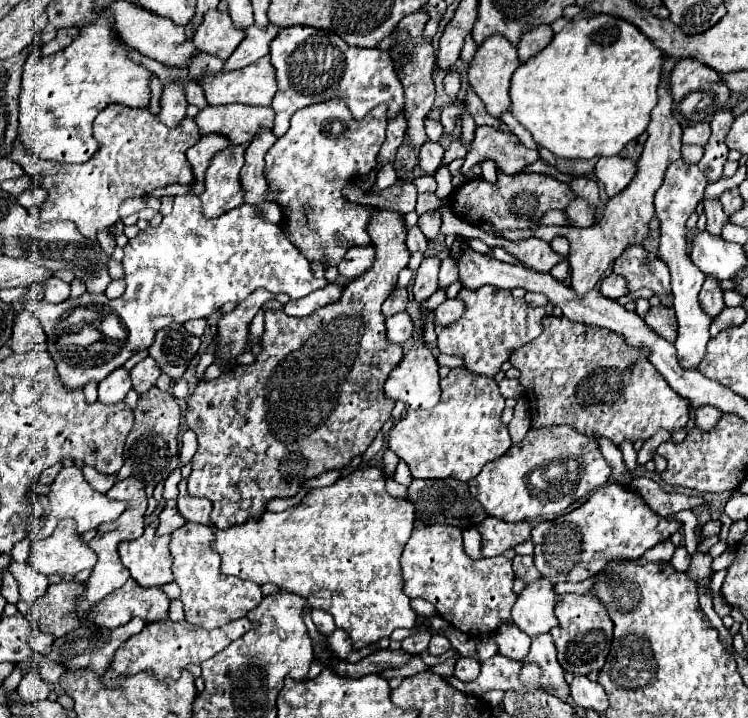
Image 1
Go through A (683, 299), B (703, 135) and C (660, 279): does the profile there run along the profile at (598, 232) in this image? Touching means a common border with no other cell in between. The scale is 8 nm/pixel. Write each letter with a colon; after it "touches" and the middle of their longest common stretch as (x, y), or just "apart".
A: touches (661, 184)
B: touches (681, 135)
C: touches (624, 249)

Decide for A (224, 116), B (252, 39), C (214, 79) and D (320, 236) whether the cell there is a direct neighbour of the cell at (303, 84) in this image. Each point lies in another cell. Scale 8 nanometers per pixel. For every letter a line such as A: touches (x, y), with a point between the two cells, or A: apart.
A: touches (273, 116)
B: touches (272, 40)
C: touches (275, 78)
D: touches (346, 106)

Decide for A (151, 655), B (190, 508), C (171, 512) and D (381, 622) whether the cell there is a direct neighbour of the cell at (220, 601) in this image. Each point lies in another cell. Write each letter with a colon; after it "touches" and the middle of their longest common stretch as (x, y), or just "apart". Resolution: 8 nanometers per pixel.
A: touches (212, 628)
B: touches (202, 524)
C: touches (180, 526)
D: touches (229, 574)

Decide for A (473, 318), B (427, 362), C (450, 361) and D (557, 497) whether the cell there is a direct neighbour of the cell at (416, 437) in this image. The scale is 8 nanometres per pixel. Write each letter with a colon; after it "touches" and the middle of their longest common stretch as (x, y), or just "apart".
A: touches (479, 374)
B: touches (434, 405)
C: touches (459, 368)
D: touches (489, 462)

